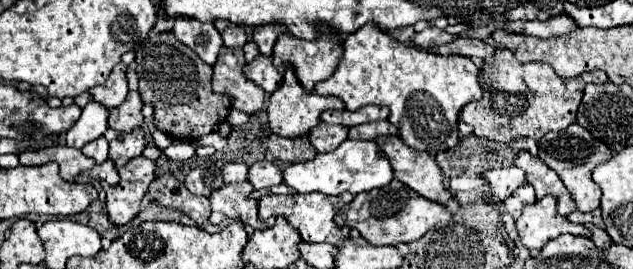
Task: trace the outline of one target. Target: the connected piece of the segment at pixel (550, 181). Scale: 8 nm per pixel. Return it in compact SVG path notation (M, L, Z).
M519 151L515 159L515 167L521 167L527 175L527 181L535 187L537 199L545 195L553 195L557 199L557 211L561 215L569 215L577 207L573 205L573 199L569 197L569 191L561 185L561 179L553 169L549 169L539 157L531 155L529 151Z

